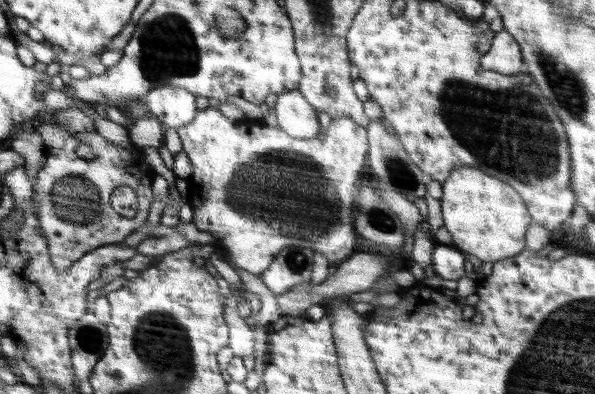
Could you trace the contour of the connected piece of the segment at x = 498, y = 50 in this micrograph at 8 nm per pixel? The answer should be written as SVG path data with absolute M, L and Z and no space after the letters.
M504 30L493 37L491 48L481 57L484 70L506 75L519 74L522 63L519 43Z

